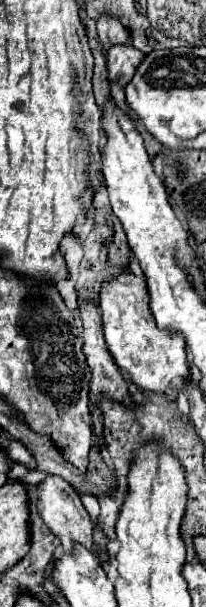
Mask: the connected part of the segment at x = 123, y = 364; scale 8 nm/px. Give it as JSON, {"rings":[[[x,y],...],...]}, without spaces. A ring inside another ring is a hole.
{"rings":[[[126,268],[118,276],[104,280],[100,290],[100,310],[104,338],[118,368],[122,368],[128,378],[140,388],[176,398],[178,390],[170,388],[170,380],[174,376],[182,376],[182,380],[190,376],[190,364],[184,352],[184,338],[182,334],[170,334],[170,330],[160,330],[156,326],[148,306],[144,276],[136,276],[130,268]]]}

